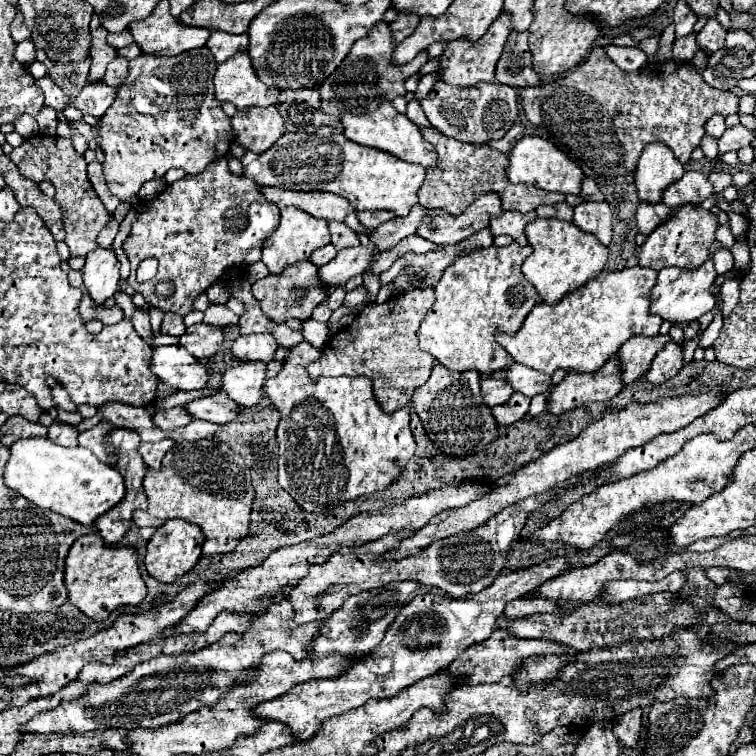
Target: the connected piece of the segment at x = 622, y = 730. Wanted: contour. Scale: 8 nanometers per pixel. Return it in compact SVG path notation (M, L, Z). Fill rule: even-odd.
M632 709L628 713L624 713L618 723L616 723L616 735L618 739L628 745L628 747L636 747L638 739L640 739L640 727L642 727L642 711L640 709Z

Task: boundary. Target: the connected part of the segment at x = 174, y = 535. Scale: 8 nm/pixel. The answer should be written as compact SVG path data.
M166 521L166 525L156 529L156 533L146 545L148 551L144 557L144 565L148 575L160 583L174 583L198 563L204 543L202 537L204 535L200 533L200 529L196 529L196 525L188 525L188 521Z

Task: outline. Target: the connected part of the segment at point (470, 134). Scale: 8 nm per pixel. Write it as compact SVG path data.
M438 81L432 91L420 101L420 107L432 127L446 137L464 143L486 143L490 139L502 139L506 131L516 123L518 97L512 87L496 83L480 83L472 89L452 89Z

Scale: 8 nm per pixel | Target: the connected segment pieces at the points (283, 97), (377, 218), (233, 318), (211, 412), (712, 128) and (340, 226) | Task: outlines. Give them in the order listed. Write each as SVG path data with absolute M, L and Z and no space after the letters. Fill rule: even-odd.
M300 89L300 91L282 91L276 105L282 103L308 103L310 107L318 109L320 107L320 97L318 97L318 89Z
M356 213L356 217L366 229L376 229L384 221L392 219L392 213Z
M210 303L208 311L204 313L204 323L228 329L228 327L239 323L239 316L230 311L225 305Z
M224 391L210 395L210 397L196 399L186 409L196 419L204 419L210 423L232 423L236 415L240 413L240 407Z
M712 117L712 119L704 125L704 129L706 129L706 135L710 135L710 137L714 137L714 139L720 139L722 133L726 131L724 117Z
M330 221L328 227L330 227L330 235L332 235L332 245L334 245L336 249L348 249L348 247L360 245L358 235L356 235L350 227L346 227L344 223Z

